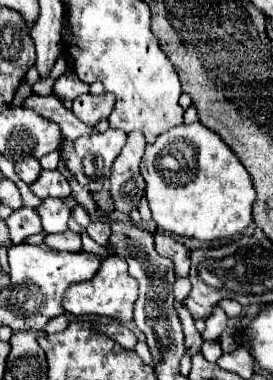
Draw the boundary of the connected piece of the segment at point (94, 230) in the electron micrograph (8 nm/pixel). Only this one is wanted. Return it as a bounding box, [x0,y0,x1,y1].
[88,224,110,244]

